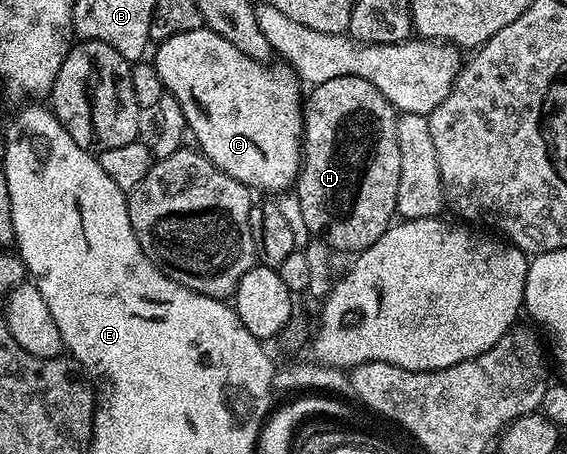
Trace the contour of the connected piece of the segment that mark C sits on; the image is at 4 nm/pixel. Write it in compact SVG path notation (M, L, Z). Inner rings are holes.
M205 26L163 40L153 52L152 62L160 74L163 89L178 99L189 135L194 135L193 143L217 168L251 190L259 188L266 192L262 194L285 193L297 181L302 167L304 92L302 96L300 80L293 68L282 62L269 64L248 58L228 38L220 38L220 34Z

